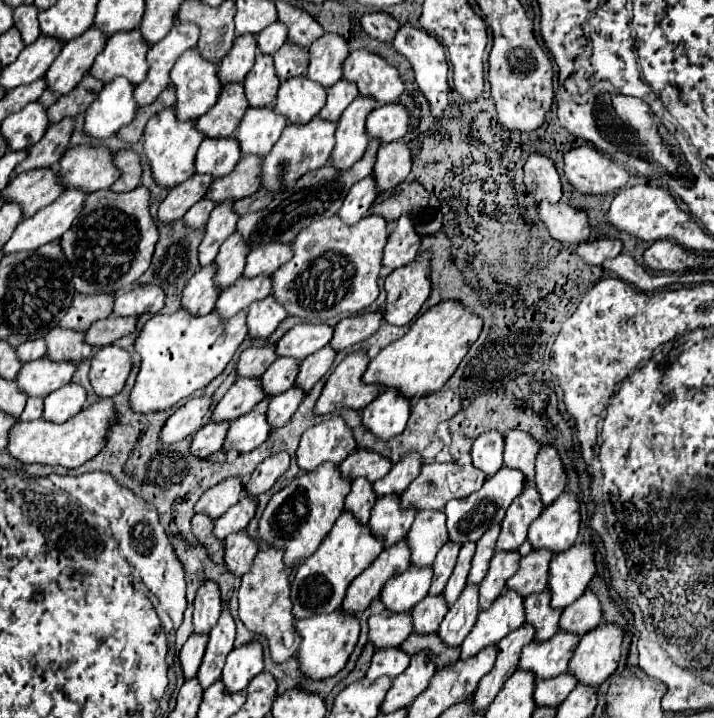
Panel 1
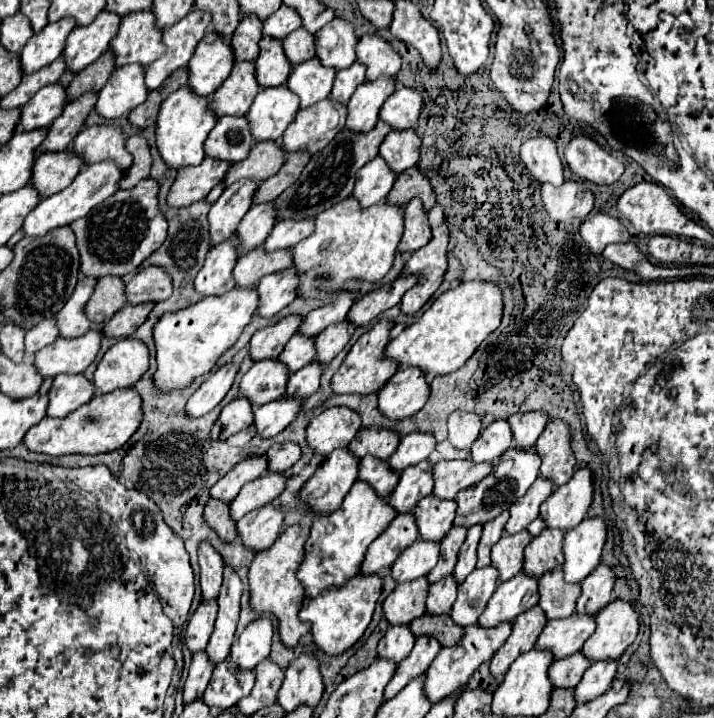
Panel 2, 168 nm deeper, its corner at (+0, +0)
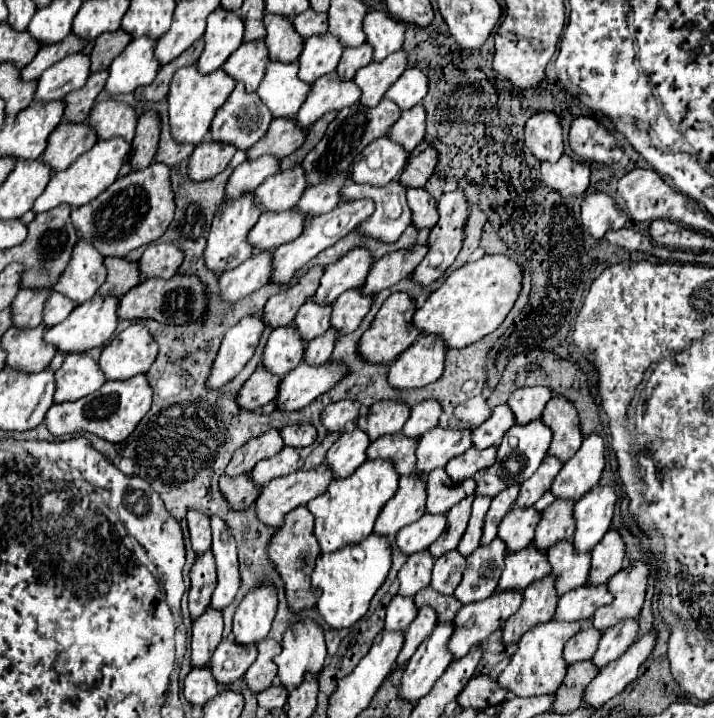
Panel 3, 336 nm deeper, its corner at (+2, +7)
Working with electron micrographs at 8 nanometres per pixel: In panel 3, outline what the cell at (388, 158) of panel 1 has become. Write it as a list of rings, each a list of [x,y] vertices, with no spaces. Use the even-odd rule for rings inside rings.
[[[416,105],[410,111],[404,111],[402,117],[392,125],[390,129],[390,139],[404,147],[406,153],[410,153],[422,139],[424,139],[424,129],[426,129],[426,113],[422,105]]]

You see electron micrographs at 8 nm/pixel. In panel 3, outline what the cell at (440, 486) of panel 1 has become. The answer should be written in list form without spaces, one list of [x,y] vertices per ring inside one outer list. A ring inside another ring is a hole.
[[[470,447],[466,453],[448,461],[446,473],[454,483],[458,483],[458,481],[470,479],[476,471],[494,465],[494,461],[496,461],[496,449],[494,447],[488,447],[484,451],[478,451],[474,447]]]

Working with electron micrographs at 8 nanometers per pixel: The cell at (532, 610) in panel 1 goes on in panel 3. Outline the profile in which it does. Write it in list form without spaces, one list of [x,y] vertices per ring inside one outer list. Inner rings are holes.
[[[560,541],[548,549],[548,561],[552,565],[552,577],[556,579],[554,587],[558,597],[578,589],[588,579],[590,555],[574,555],[572,541]]]

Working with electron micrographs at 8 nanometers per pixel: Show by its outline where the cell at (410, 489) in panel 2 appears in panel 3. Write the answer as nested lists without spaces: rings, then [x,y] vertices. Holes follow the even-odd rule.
[[[442,427],[432,429],[430,433],[420,437],[418,449],[416,449],[416,473],[428,475],[432,469],[444,467],[452,457],[462,455],[466,449],[472,447],[470,433],[458,433],[448,431]]]

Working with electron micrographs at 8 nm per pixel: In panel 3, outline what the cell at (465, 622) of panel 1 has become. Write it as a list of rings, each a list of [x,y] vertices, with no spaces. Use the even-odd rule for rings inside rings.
[[[498,537],[490,545],[478,547],[466,559],[466,571],[460,585],[454,591],[454,597],[462,605],[490,597],[498,585],[504,565],[504,555],[506,555],[506,545]]]

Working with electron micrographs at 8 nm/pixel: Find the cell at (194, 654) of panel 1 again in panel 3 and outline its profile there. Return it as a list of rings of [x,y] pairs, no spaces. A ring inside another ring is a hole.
[[[204,553],[202,557],[196,559],[190,571],[190,579],[192,585],[188,591],[188,609],[192,621],[196,621],[198,617],[202,617],[202,613],[206,613],[210,605],[210,597],[214,593],[212,589],[216,585],[216,563],[212,553]]]

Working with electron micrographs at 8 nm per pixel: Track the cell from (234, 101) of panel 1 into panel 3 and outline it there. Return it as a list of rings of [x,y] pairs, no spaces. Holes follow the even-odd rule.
[[[250,41],[242,43],[222,65],[224,73],[232,77],[234,81],[242,81],[246,85],[246,91],[256,91],[264,77],[264,69],[268,63],[268,49],[264,41]]]

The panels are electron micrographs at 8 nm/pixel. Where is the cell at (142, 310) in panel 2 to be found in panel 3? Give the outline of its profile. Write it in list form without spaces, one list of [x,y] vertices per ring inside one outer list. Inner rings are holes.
[[[174,275],[172,279],[146,279],[134,289],[130,289],[118,305],[118,317],[124,321],[130,319],[156,319],[160,323],[186,323],[202,315],[206,303],[204,295],[204,285],[200,283],[198,277],[190,275]]]

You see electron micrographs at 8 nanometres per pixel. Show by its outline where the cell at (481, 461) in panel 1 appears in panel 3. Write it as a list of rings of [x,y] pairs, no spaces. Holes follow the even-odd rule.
[[[508,405],[494,407],[490,419],[472,431],[472,445],[476,449],[486,449],[496,445],[514,423],[516,423],[514,413],[510,411]]]

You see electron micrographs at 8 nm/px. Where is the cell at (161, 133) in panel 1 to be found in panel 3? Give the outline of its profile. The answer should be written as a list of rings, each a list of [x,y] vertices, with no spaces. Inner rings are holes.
[[[196,65],[178,69],[172,77],[170,93],[166,99],[168,101],[168,115],[170,115],[170,133],[172,133],[174,141],[190,143],[190,145],[202,143],[208,129],[210,129],[210,123],[214,119],[216,109],[228,99],[234,85],[236,83],[222,69],[218,69],[210,75],[200,75]]]

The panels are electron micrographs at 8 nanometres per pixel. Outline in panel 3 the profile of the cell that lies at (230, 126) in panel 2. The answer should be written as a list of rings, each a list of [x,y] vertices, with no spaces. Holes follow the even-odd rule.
[[[236,83],[226,103],[214,115],[210,139],[248,151],[266,133],[270,121],[272,113],[262,105],[258,95],[246,93],[244,85]]]

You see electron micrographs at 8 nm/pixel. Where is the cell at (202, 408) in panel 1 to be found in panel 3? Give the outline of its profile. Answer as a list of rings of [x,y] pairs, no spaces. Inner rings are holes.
[[[252,315],[244,317],[224,335],[220,351],[206,379],[208,389],[220,389],[242,371],[242,367],[254,355],[254,349],[258,345],[264,327],[266,327],[264,321],[258,315]]]

